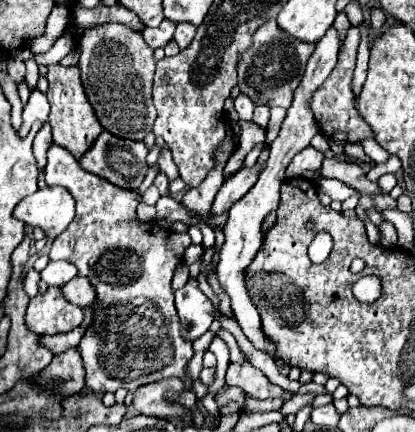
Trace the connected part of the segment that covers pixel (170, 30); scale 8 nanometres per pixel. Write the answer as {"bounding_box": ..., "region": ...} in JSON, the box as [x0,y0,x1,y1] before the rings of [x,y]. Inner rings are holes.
{"bounding_box":[142,19,176,49],"region":[[[164,19],[164,21],[160,23],[160,27],[156,27],[156,29],[144,29],[142,35],[144,35],[144,41],[146,41],[152,49],[156,49],[156,47],[166,47],[166,43],[168,43],[168,41],[172,39],[172,35],[174,35],[174,29],[176,29],[176,23]]]}

